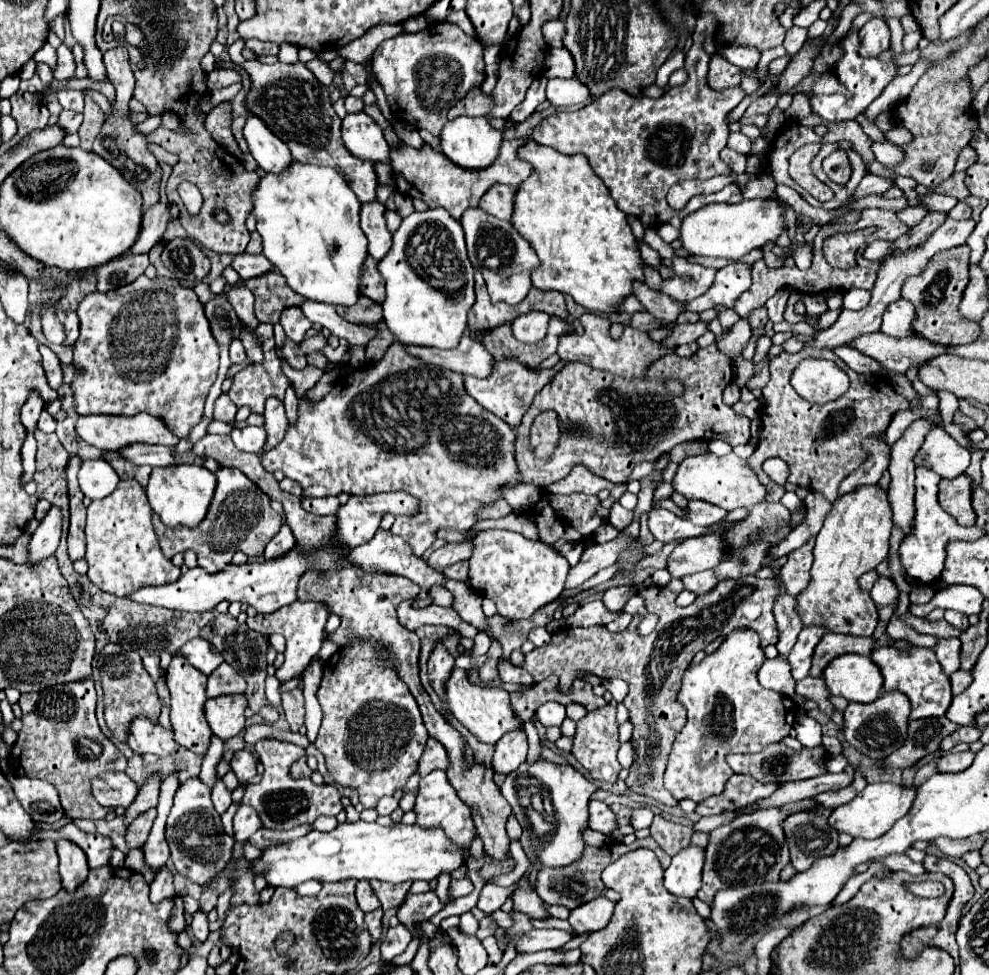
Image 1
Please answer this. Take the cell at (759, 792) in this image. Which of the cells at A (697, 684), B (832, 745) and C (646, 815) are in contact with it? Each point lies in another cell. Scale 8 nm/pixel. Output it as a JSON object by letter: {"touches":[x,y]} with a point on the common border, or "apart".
{"A":{"touches":[717,793]},"B":"apart","C":"apart"}

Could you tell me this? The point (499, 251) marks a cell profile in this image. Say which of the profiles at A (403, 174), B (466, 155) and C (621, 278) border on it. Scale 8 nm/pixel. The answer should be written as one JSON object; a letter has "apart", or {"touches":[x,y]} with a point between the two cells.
{"A":{"touches":[467,208]},"B":"apart","C":{"touches":[531,246]}}

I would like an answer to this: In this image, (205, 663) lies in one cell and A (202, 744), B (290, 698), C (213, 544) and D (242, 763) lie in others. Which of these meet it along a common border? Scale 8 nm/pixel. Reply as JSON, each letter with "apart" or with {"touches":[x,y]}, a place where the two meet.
{"A":{"touches":[192,664]},"B":"apart","C":"apart","D":"apart"}

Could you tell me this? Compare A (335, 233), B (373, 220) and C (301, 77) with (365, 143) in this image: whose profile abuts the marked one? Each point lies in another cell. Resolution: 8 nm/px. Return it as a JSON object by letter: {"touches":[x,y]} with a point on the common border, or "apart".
{"A":"apart","B":"apart","C":{"touches":[347,147]}}

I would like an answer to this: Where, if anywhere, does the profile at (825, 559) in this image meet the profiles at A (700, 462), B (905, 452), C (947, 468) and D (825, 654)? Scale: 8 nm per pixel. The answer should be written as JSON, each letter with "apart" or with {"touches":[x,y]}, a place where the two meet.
{"A":"apart","B":{"touches":[890,506]},"C":"apart","D":{"touches":[848,633]}}

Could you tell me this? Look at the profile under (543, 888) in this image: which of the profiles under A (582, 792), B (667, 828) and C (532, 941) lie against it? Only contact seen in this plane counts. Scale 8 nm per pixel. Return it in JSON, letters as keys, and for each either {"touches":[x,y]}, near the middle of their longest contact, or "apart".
{"A":{"touches":[566,864]},"B":{"touches":[660,846]},"C":"apart"}

